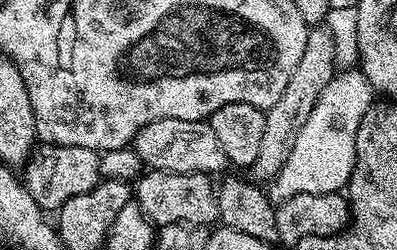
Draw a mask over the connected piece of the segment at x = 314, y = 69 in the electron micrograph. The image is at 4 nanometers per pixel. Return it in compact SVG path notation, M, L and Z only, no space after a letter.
M322 26L309 29L305 49L302 50L301 61L298 62L290 76L281 97L270 106L264 114L266 127L262 133L262 143L258 149L258 158L254 158L250 176L256 182L270 182L282 168L282 162L290 156L290 150L298 138L298 130L302 130L302 122L310 116L318 94L332 80L336 72L335 44L332 34Z

